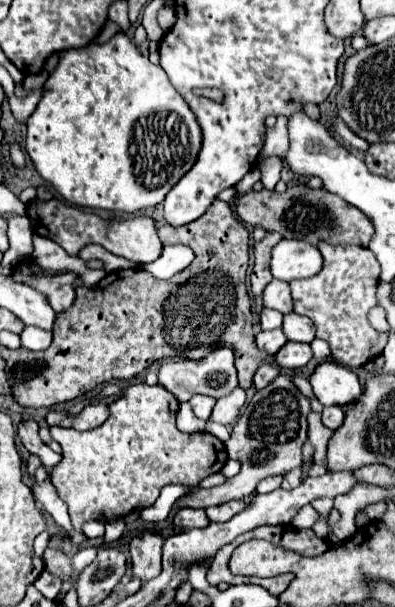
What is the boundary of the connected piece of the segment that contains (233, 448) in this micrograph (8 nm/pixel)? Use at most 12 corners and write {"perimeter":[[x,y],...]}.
{"perimeter":[[290,376],[256,390],[226,442],[240,474],[180,500],[246,498],[302,464],[310,400]]}

